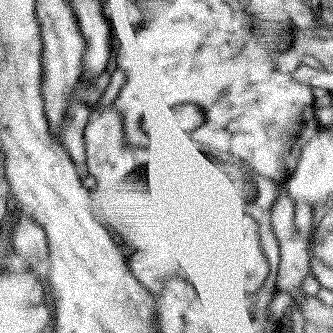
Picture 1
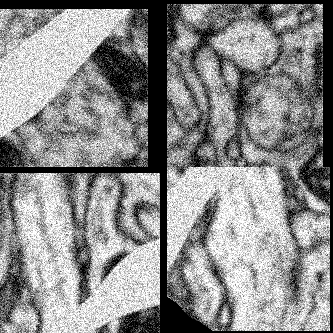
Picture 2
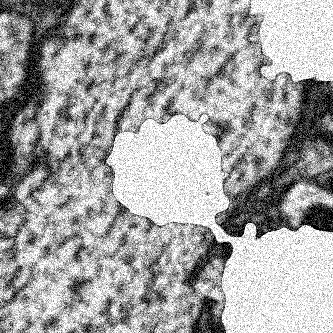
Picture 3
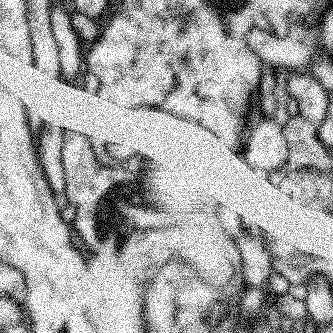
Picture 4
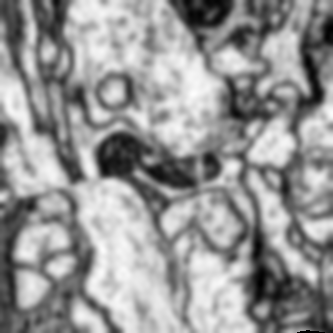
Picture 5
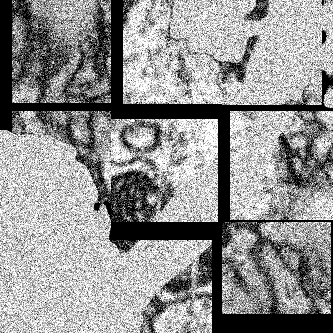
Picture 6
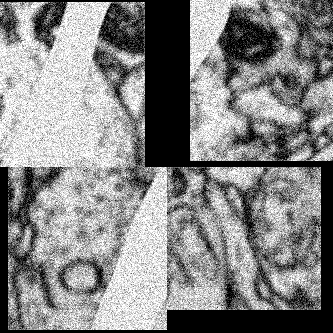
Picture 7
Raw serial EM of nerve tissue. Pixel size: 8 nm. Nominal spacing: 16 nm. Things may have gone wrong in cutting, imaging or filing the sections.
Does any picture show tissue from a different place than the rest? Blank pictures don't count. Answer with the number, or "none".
3

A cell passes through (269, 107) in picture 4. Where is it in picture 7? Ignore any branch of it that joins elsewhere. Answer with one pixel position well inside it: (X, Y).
(291, 144)

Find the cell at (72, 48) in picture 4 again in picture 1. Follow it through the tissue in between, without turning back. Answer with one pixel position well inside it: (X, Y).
(97, 30)

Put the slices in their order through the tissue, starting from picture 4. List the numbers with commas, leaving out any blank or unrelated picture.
4, 1, 2, 7, 5, 6

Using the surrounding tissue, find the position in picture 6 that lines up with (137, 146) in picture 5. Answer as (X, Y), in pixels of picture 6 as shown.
(146, 185)

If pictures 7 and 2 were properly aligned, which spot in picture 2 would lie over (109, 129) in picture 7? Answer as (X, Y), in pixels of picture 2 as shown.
(269, 241)

